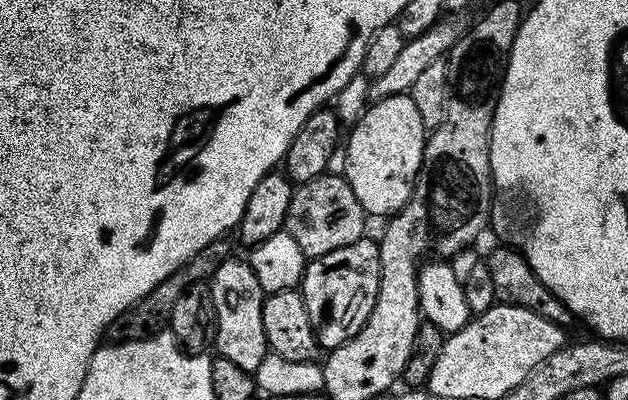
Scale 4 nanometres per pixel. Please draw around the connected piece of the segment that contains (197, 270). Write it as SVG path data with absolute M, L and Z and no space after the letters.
M220 238L204 245L204 249L200 249L200 253L196 253L196 257L192 257L184 265L180 265L176 269L176 273L164 277L164 281L160 281L160 285L156 285L156 289L152 289L152 293L148 293L143 299L136 301L120 317L116 317L116 321L112 321L108 332L109 338L114 341L147 339L167 330L172 317L172 309L176 306L176 301L180 301L182 294L192 285L209 281L216 273L216 269L220 269L220 265L224 265L224 261L231 258L232 251L226 242L225 238Z

